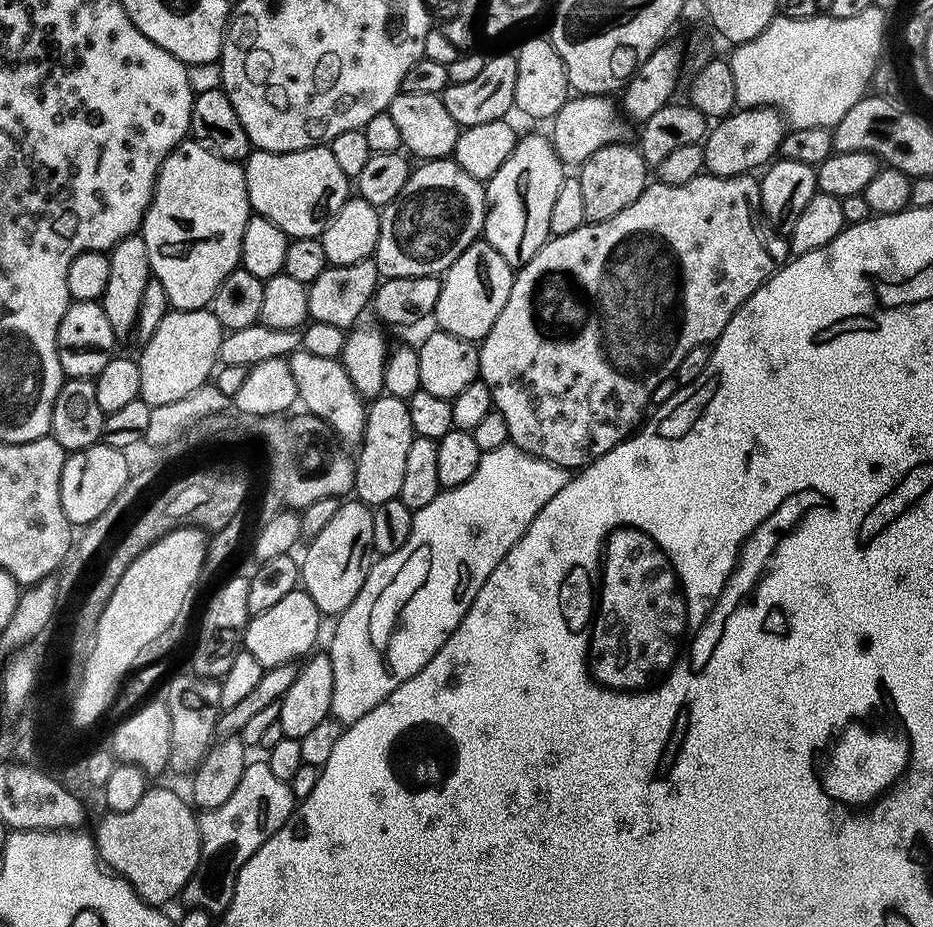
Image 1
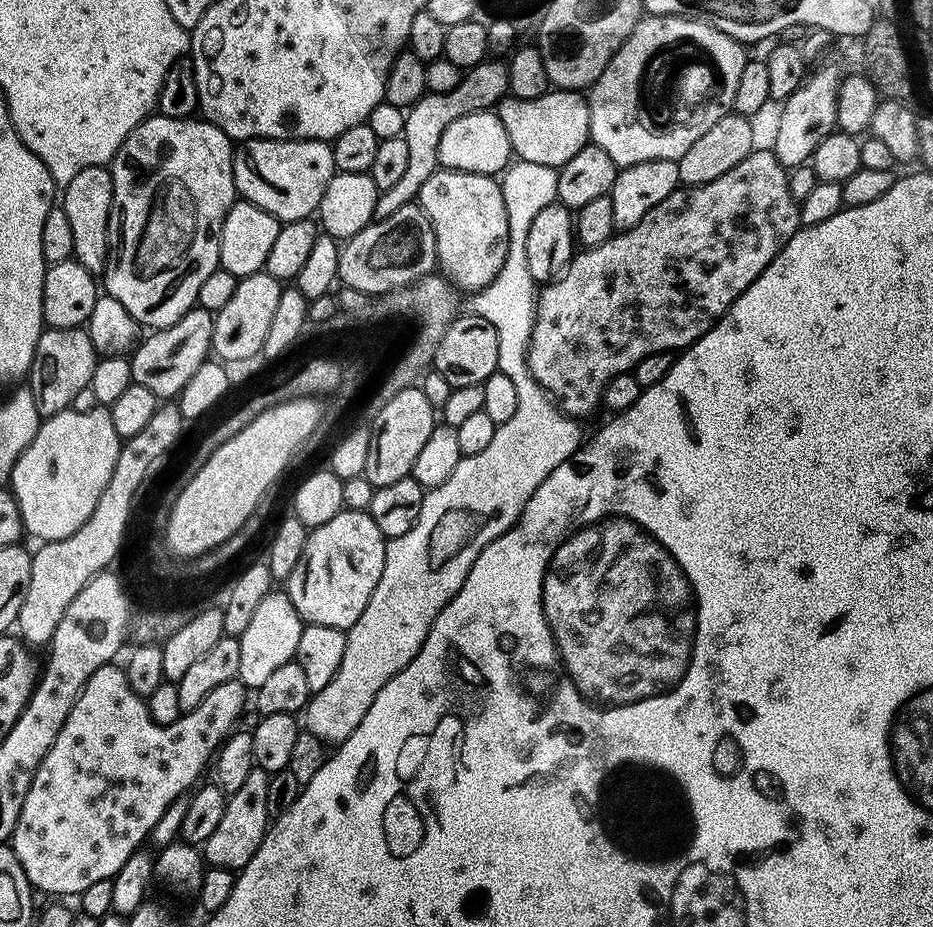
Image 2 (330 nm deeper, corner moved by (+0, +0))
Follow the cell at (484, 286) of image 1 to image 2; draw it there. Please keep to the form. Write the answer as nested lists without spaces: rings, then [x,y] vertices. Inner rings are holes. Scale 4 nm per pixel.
[[[437,170],[422,184],[418,203],[431,218],[432,229],[436,231],[436,259],[439,271],[461,293],[477,294],[491,287],[506,262],[508,250],[507,210],[503,202],[501,181],[496,176],[477,172]]]

